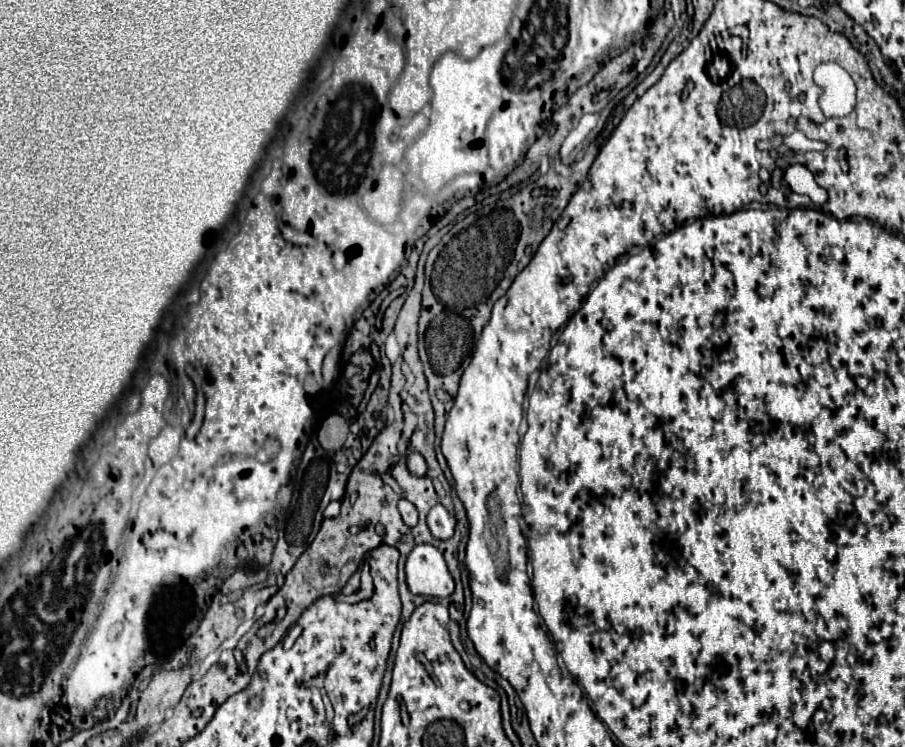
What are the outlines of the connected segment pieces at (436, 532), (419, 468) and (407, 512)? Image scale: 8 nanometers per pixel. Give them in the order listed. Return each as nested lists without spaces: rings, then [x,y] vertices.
[[[435,504],[427,514],[427,526],[437,540],[449,540],[455,530],[455,518],[449,516],[445,506]]]
[[[409,454],[407,466],[409,466],[409,470],[411,470],[413,474],[417,474],[417,476],[425,476],[425,472],[427,472],[427,464],[425,464],[423,456],[419,456],[419,454]]]
[[[405,498],[399,500],[399,514],[409,528],[417,526],[417,508],[409,500],[405,500]]]

